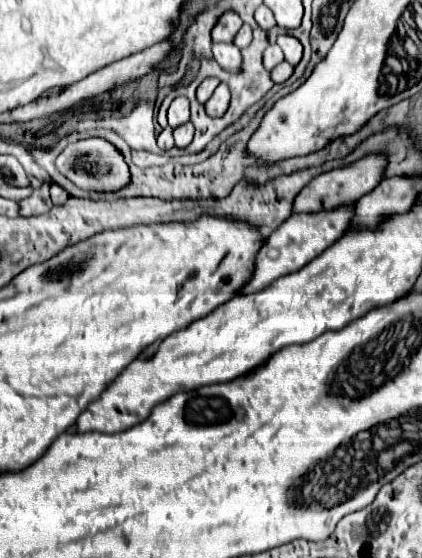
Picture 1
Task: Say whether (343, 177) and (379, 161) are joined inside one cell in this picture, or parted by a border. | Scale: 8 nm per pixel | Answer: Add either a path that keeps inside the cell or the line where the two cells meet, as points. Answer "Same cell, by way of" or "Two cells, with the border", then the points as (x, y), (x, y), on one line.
Same cell, by way of (361, 170)

